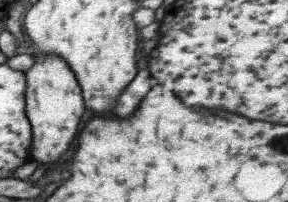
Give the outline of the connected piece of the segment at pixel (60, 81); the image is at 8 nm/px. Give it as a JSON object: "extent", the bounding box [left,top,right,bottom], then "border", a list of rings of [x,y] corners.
{"extent":[26,56,84,166],"border":[[[42,56],[34,58],[34,66],[26,72],[26,118],[32,126],[32,144],[28,148],[26,162],[36,162],[40,166],[48,166],[56,162],[74,142],[78,128],[82,124],[84,106],[82,106],[82,90],[74,72],[66,66],[62,58]]]}

